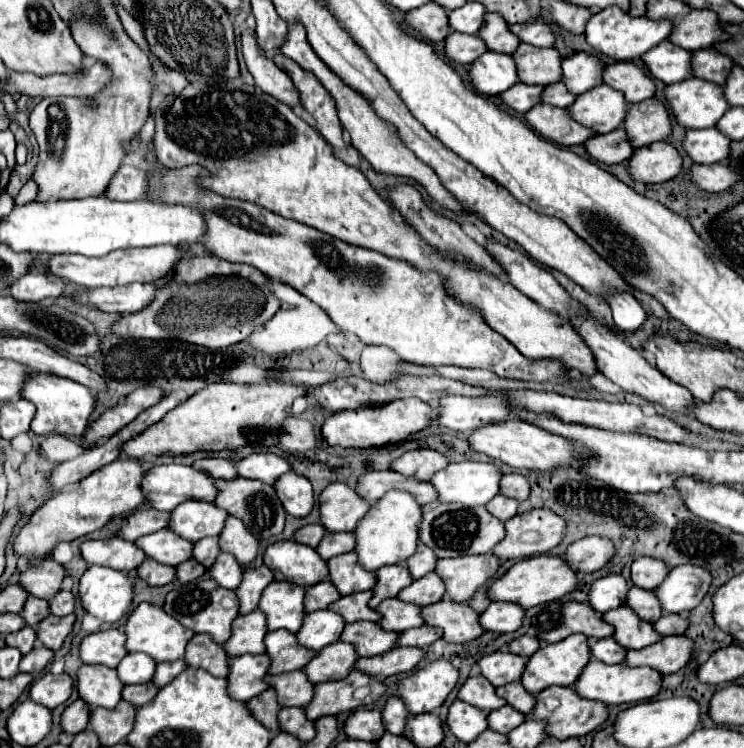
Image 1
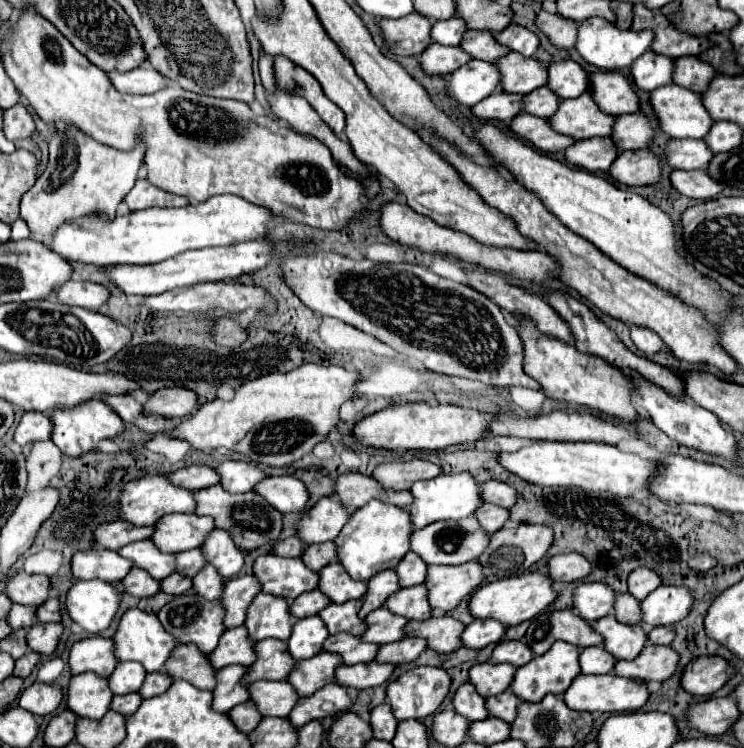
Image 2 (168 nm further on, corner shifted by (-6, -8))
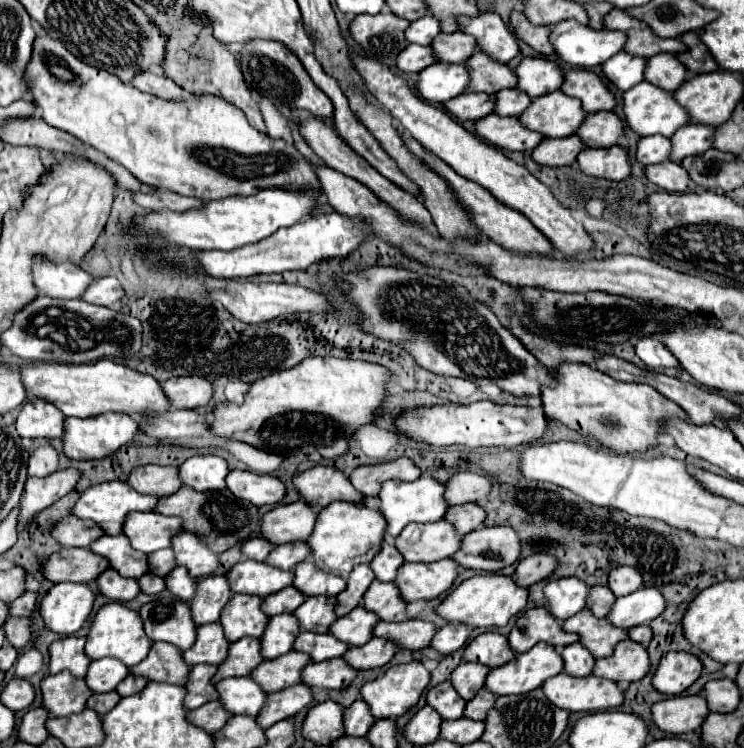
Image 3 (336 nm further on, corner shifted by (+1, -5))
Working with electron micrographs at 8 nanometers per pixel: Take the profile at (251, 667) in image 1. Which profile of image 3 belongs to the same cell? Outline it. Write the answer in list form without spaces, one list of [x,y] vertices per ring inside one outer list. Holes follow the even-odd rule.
[[[198,664],[190,668],[190,680],[186,682],[186,700],[184,700],[184,708],[186,710],[194,710],[210,700],[218,700],[218,692],[214,690],[210,678],[214,676],[216,666],[210,664]]]

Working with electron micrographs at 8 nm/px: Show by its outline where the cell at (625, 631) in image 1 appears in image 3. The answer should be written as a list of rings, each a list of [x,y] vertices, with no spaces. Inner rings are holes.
[[[588,608],[578,612],[578,616],[570,616],[570,620],[562,622],[566,632],[574,632],[580,636],[580,644],[590,650],[594,658],[604,658],[614,652],[614,646],[628,638],[628,632],[612,626],[606,618],[596,618]]]

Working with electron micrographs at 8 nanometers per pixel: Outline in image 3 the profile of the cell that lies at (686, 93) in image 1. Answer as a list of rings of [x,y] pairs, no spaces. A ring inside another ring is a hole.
[[[640,82],[634,88],[626,90],[622,94],[622,112],[624,112],[624,122],[626,126],[636,132],[638,136],[652,136],[652,134],[660,134],[660,136],[672,136],[680,126],[688,124],[688,114],[686,110],[676,104],[676,100],[672,98],[670,92],[660,90],[658,86],[650,84],[650,82]]]

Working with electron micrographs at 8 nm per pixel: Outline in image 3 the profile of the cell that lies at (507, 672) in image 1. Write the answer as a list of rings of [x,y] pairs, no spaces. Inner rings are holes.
[[[462,662],[452,674],[450,674],[450,682],[454,686],[454,690],[468,702],[476,696],[476,692],[480,688],[484,688],[484,680],[486,674],[490,672],[490,668],[482,666],[482,664],[470,664],[470,662]]]

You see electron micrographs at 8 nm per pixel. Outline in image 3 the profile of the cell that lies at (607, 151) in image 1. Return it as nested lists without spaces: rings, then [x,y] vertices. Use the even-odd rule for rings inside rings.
[[[564,136],[564,138],[542,138],[538,148],[532,150],[532,160],[542,166],[572,166],[576,156],[586,146],[578,136]]]

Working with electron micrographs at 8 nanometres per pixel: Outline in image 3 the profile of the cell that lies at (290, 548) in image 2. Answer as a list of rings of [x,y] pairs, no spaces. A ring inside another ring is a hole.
[[[252,538],[252,540],[244,540],[242,542],[242,554],[246,558],[258,560],[258,562],[262,562],[270,554],[272,548],[274,546],[268,540],[264,540],[264,538]]]

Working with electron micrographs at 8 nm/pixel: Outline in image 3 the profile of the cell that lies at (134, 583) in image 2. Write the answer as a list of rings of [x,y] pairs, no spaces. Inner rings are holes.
[[[112,568],[104,570],[98,578],[96,578],[98,590],[100,594],[104,594],[106,598],[114,600],[114,602],[128,602],[132,598],[136,598],[136,594],[140,594],[140,588],[136,584],[136,580],[130,578],[122,578],[118,572],[114,572]]]

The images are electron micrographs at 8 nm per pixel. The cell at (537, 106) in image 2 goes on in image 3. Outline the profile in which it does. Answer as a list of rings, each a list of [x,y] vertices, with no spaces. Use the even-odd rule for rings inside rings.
[[[508,88],[508,90],[500,90],[494,94],[496,102],[494,102],[494,114],[498,116],[518,116],[524,112],[524,108],[528,108],[530,104],[530,96],[526,96],[522,90],[518,88]]]

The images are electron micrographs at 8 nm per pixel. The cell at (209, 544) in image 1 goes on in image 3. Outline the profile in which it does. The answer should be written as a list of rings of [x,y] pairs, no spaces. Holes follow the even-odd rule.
[[[170,548],[148,554],[148,560],[150,560],[150,572],[156,576],[166,576],[174,568],[174,552]]]

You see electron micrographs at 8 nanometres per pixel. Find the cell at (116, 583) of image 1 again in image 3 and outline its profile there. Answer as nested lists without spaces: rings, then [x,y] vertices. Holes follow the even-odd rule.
[[[54,584],[40,600],[38,612],[48,630],[70,636],[78,632],[92,614],[94,594],[86,584]]]

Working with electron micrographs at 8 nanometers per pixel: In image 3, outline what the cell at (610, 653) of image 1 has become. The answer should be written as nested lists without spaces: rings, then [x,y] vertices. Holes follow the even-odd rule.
[[[568,644],[560,650],[560,656],[564,660],[564,672],[570,676],[588,676],[592,674],[594,666],[594,656],[580,644]]]

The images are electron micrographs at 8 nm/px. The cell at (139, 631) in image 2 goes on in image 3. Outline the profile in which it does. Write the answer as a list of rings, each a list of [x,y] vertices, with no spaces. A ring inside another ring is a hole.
[[[108,602],[104,606],[100,606],[100,610],[96,612],[88,636],[86,636],[86,646],[84,652],[90,660],[98,660],[98,658],[116,658],[126,666],[136,666],[138,662],[142,662],[150,650],[152,640],[144,634],[142,628],[142,620],[138,616],[138,612],[126,608],[120,602]]]

